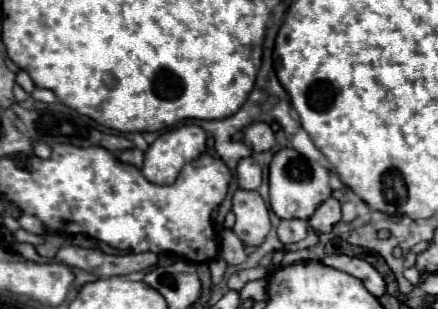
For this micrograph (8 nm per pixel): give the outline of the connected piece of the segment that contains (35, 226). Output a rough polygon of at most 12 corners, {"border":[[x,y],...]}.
{"border":[[22,214],[18,222],[28,232],[44,234],[44,224],[32,214]]}

